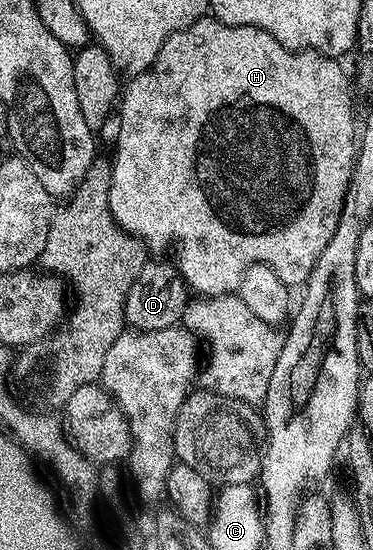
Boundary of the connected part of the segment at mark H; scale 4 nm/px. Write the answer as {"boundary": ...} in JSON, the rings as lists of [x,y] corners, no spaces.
{"boundary":[[[214,16],[198,18],[189,24],[189,28],[173,32],[173,36],[165,40],[161,52],[157,52],[157,60],[153,60],[150,68],[134,75],[128,86],[126,83],[117,106],[119,135],[113,144],[115,158],[110,159],[111,183],[107,189],[107,210],[115,217],[114,225],[130,237],[138,238],[152,251],[163,250],[172,242],[175,245],[173,258],[179,272],[188,287],[199,296],[238,291],[243,269],[254,262],[273,268],[289,288],[302,287],[321,252],[325,252],[325,244],[329,244],[337,232],[343,201],[347,199],[351,175],[355,173],[355,110],[351,107],[351,82],[343,71],[343,64],[315,50],[290,50],[261,28],[230,26]]]}

